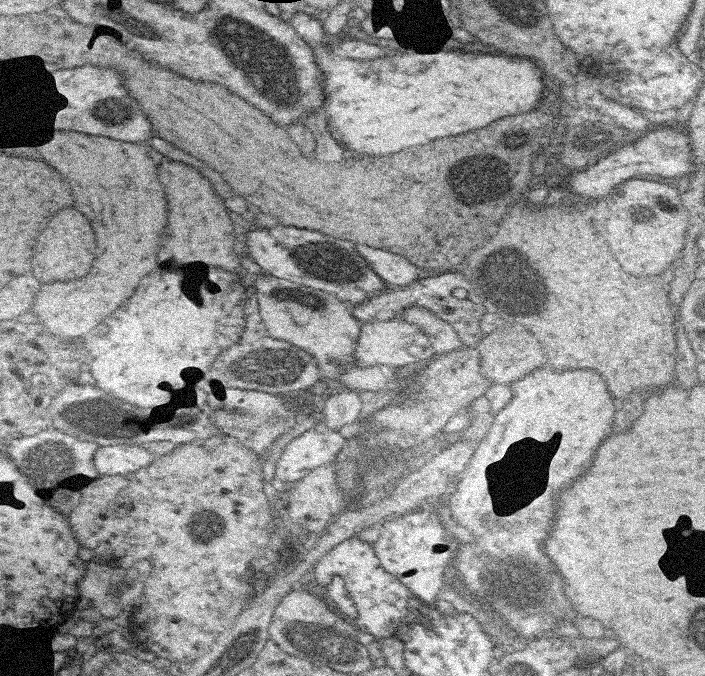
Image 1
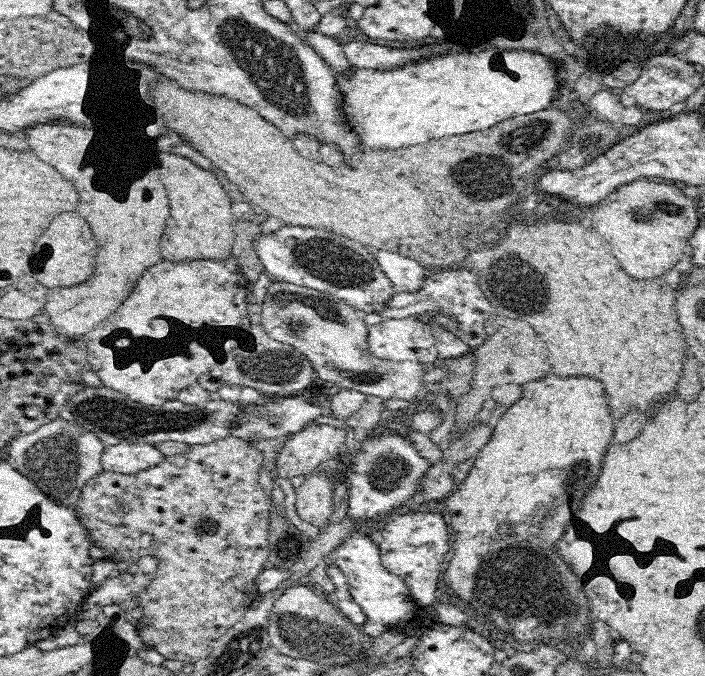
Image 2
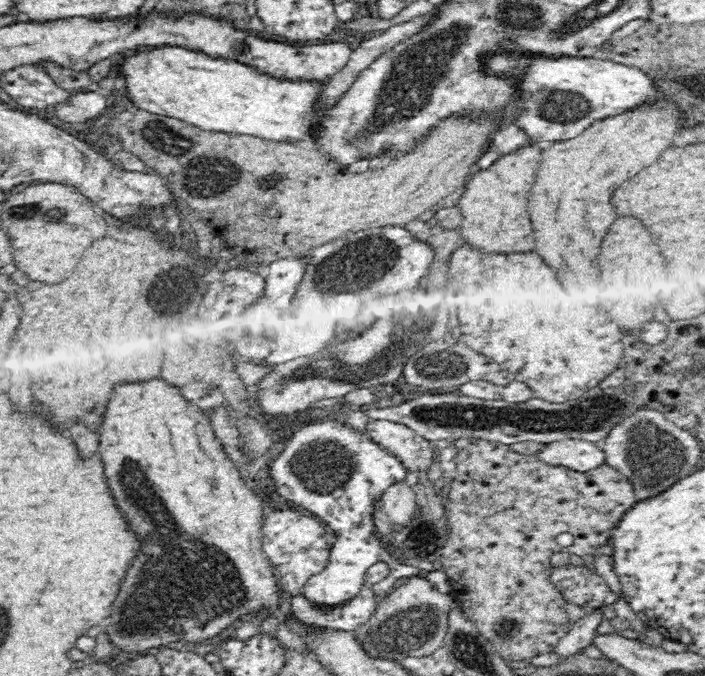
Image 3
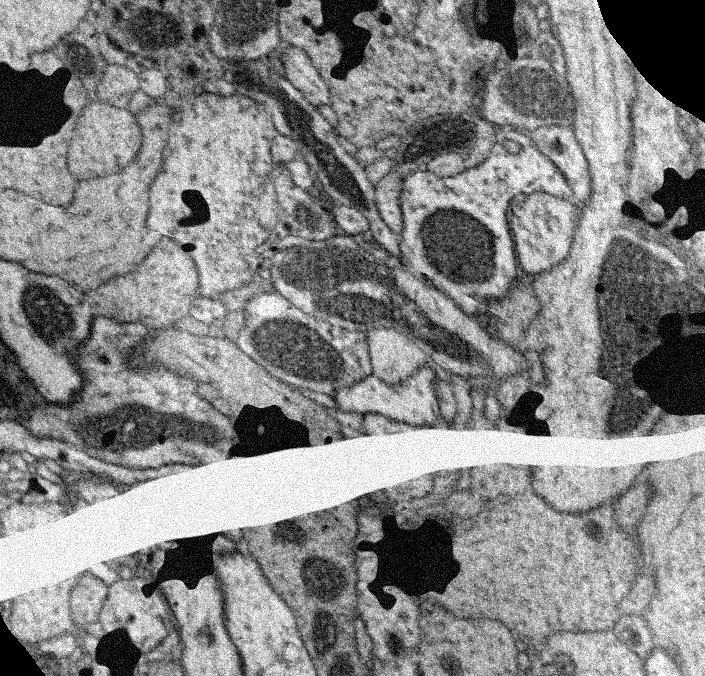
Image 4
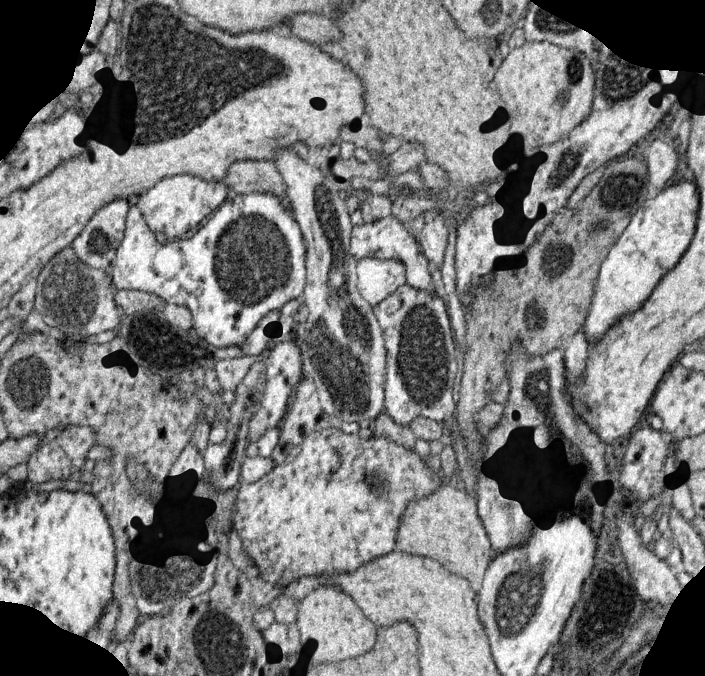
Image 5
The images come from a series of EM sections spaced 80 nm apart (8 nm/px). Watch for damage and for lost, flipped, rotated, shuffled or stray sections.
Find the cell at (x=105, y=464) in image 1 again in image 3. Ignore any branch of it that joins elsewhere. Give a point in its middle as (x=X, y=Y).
(x=582, y=456)

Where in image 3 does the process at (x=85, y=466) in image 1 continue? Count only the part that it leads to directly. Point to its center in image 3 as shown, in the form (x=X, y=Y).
(x=648, y=449)

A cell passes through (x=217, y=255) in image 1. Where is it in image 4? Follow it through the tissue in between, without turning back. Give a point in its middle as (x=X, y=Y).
(x=160, y=289)

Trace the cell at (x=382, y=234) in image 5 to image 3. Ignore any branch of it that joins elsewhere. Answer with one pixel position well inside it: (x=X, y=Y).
(x=283, y=278)

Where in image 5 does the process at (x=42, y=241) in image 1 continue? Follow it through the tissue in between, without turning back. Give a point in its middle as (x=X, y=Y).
(x=332, y=629)

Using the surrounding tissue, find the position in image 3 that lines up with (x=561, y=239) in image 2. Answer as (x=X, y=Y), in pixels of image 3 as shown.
(x=135, y=240)

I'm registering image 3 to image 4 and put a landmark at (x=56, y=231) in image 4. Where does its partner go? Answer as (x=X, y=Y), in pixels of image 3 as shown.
(x=610, y=161)

